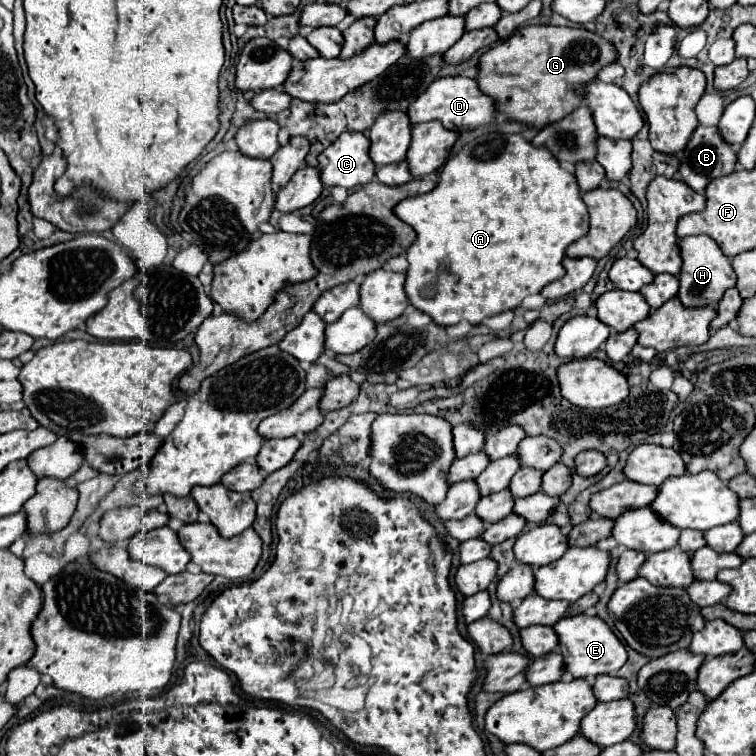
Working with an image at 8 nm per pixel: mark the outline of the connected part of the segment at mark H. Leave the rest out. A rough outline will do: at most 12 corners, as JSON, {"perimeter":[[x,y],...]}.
{"perimeter":[[686,236],[678,298],[716,306],[736,286],[730,258],[710,236]]}

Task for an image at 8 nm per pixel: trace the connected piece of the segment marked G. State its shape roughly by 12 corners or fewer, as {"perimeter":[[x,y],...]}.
{"perimeter":[[522,26],[482,54],[498,112],[540,130],[616,62],[590,30]]}

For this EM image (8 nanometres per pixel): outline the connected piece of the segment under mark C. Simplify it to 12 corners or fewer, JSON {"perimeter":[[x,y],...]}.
{"perimeter":[[362,132],[318,156],[322,182],[346,190],[372,182],[376,166]]}

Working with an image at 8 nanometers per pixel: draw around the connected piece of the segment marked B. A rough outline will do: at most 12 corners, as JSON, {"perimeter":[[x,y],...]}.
{"perimeter":[[698,126],[680,174],[700,192],[736,168],[716,126]]}

